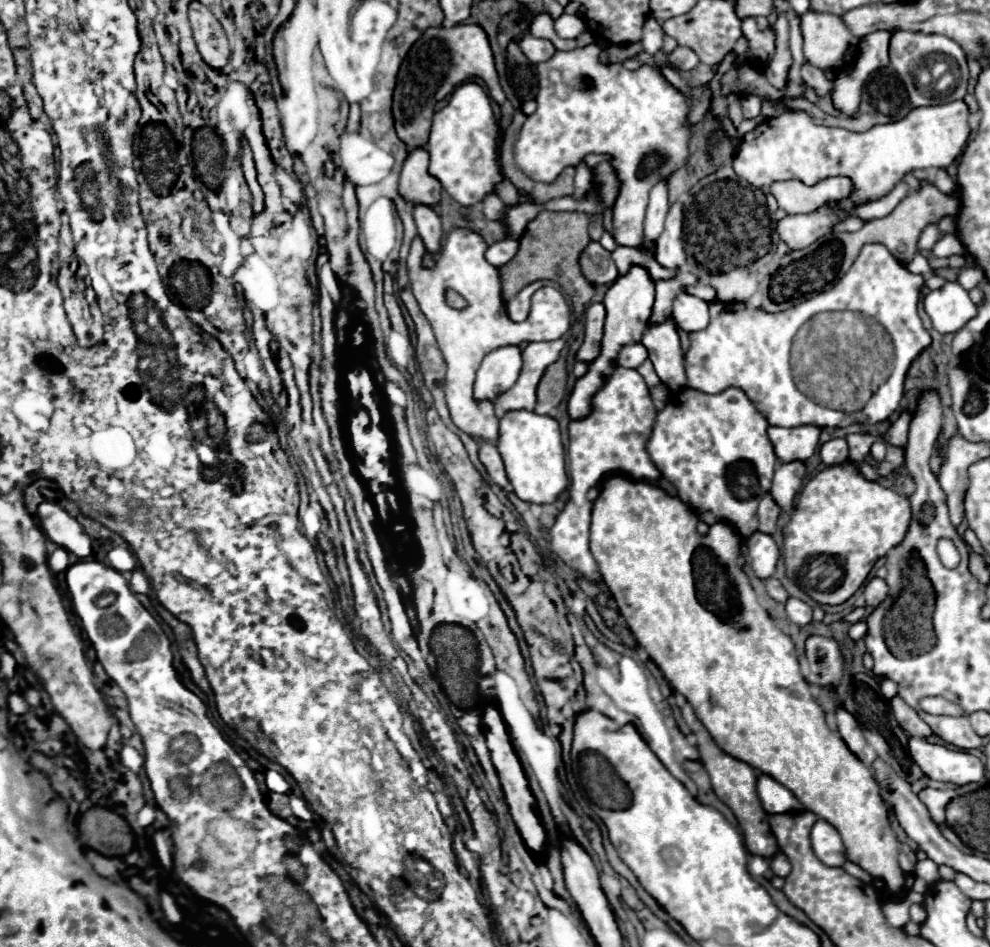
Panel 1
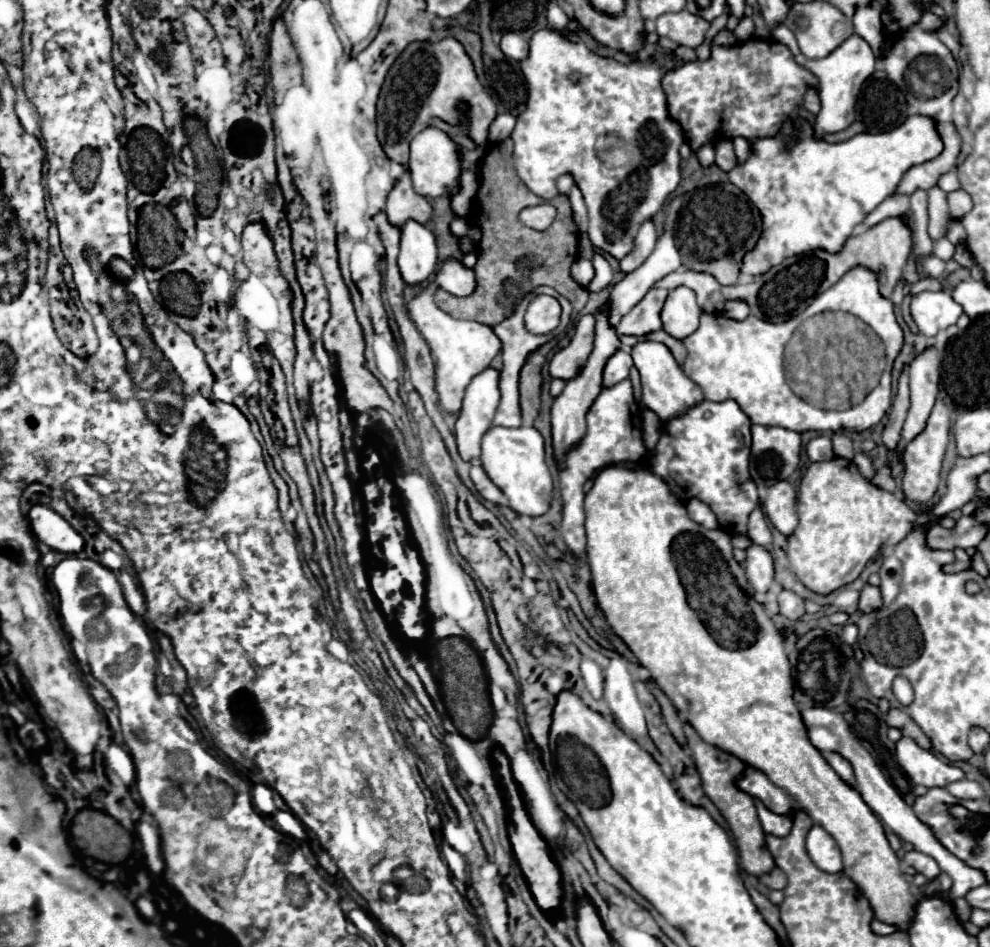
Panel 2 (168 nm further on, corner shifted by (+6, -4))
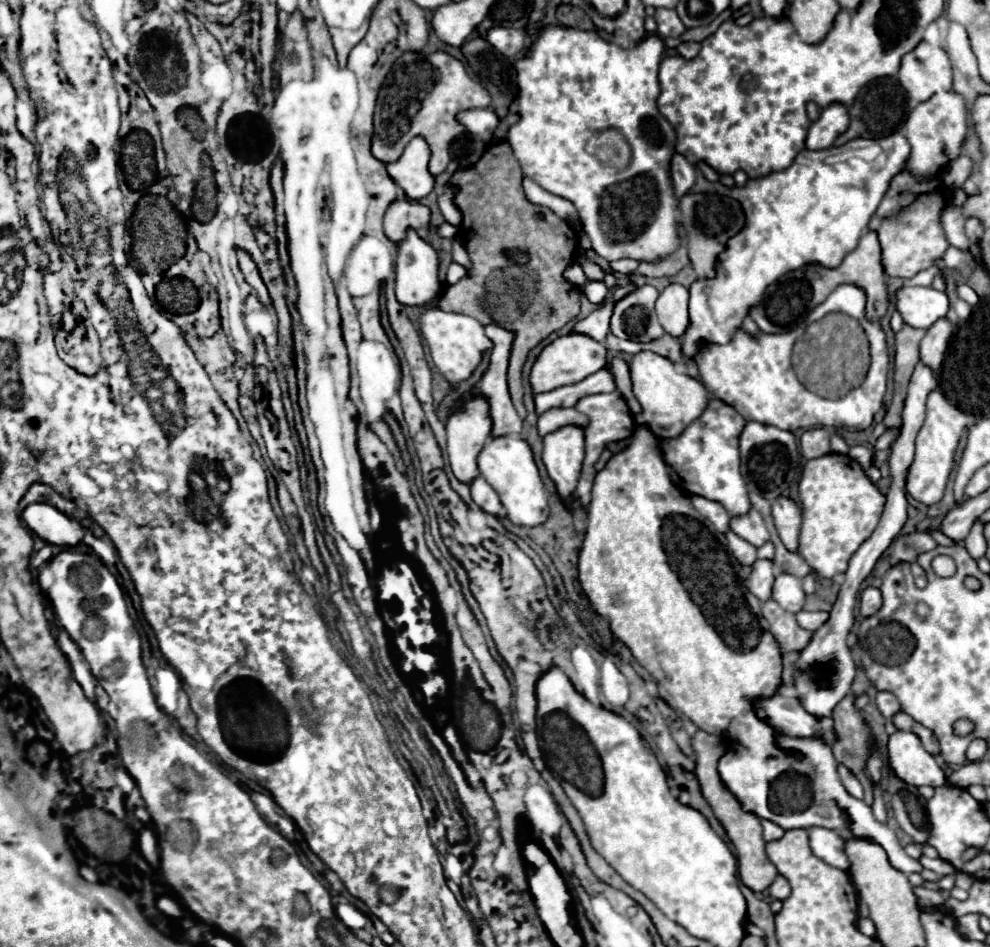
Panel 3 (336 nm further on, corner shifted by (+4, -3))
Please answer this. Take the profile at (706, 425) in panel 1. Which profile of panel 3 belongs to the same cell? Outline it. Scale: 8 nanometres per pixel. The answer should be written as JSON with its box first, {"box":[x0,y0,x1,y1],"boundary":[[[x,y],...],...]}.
{"box":[660,398,752,518],"boundary":[[[712,398],[702,416],[694,420],[680,436],[660,442],[664,462],[670,470],[674,484],[686,494],[698,494],[708,500],[720,502],[732,518],[742,516],[752,508],[746,482],[740,472],[738,442],[744,426],[746,420],[730,404]]]}

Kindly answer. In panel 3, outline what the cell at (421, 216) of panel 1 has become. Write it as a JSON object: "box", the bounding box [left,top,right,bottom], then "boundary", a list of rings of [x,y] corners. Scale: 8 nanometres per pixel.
{"box":[396,230,440,306],"boundary":[[[408,230],[404,242],[398,244],[398,258],[396,258],[396,298],[406,306],[422,306],[436,298],[440,292],[438,280],[438,254],[432,244],[416,234],[416,230]]]}

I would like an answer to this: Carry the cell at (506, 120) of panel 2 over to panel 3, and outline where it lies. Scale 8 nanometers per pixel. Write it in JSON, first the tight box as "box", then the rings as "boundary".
{"box":[460,110,500,142],"boundary":[[[468,110],[460,112],[460,122],[468,128],[472,138],[482,142],[492,142],[494,132],[500,124],[500,116],[494,110]]]}

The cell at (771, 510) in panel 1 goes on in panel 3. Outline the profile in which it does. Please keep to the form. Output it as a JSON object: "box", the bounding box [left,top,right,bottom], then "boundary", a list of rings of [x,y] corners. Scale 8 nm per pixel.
{"box":[730,508,770,548],"boundary":[[[754,508],[748,514],[744,514],[744,516],[732,518],[730,520],[730,530],[736,532],[740,538],[748,540],[750,544],[754,544],[756,548],[770,540],[770,532],[768,532],[760,512],[756,512]]]}

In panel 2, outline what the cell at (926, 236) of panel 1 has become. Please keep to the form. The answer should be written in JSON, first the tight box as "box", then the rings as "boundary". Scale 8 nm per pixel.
{"box":[928,187,952,241],"boundary":[[[932,187],[928,191],[928,215],[930,215],[930,223],[928,223],[928,235],[936,241],[940,237],[946,235],[948,225],[952,221],[950,213],[948,213],[948,205],[946,205],[946,195],[942,189]]]}

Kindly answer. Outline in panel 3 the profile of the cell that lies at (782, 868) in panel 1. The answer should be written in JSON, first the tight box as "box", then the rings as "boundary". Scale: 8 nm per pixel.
{"box":[768,874,790,900],"boundary":[[[778,874],[778,876],[776,876],[776,880],[772,882],[772,886],[768,888],[768,892],[770,892],[770,896],[772,896],[772,898],[786,900],[786,898],[790,896],[790,884],[788,884],[788,880],[786,880],[782,874]]]}

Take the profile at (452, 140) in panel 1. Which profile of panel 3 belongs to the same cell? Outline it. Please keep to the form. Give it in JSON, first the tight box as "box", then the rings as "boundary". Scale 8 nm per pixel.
{"box":[388,136,436,200],"boundary":[[[416,136],[406,146],[404,154],[396,164],[388,164],[388,174],[404,188],[410,200],[422,200],[434,190],[436,178],[428,168],[430,162],[430,146],[422,136]]]}

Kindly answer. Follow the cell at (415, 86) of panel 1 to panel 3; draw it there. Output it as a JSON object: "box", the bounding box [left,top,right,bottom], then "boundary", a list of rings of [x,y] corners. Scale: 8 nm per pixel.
{"box":[372,50,492,174],"boundary":[[[438,50],[434,54],[422,54],[422,52],[404,52],[388,72],[380,94],[376,102],[376,114],[374,114],[374,140],[372,140],[372,154],[382,160],[384,164],[396,162],[406,144],[422,134],[430,148],[432,148],[432,160],[430,168],[432,174],[442,174],[448,166],[448,144],[452,138],[466,132],[466,128],[458,122],[458,114],[472,108],[488,108],[492,102],[488,90],[468,78],[464,64],[450,56],[444,50]]]}

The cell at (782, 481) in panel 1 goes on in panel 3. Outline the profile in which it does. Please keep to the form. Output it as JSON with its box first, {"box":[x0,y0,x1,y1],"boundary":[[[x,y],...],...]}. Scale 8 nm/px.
{"box":[772,496,802,550],"boundary":[[[778,496],[772,502],[772,518],[776,524],[776,530],[780,534],[780,540],[788,550],[798,548],[798,532],[802,524],[802,512],[798,504],[788,496]]]}

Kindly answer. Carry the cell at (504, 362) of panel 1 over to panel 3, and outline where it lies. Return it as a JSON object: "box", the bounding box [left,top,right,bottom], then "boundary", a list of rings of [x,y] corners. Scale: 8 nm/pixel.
{"box":[446,394,492,482],"boundary":[[[476,394],[470,400],[466,400],[462,410],[454,412],[448,418],[446,432],[448,432],[448,458],[450,458],[454,476],[462,482],[472,482],[476,476],[480,476],[476,458],[478,458],[480,450],[484,448],[484,444],[492,438],[492,416],[490,416],[488,398],[484,394]]]}

